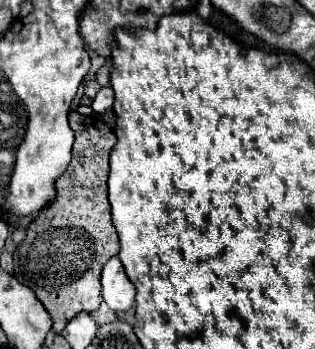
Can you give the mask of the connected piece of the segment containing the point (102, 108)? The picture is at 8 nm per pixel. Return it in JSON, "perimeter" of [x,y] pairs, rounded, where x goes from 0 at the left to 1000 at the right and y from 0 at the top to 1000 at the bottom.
{"perimeter":[[[327,249],[314,266],[308,266],[308,278],[295,284],[295,318],[302,324],[333,324],[340,312],[352,312],[352,301],[359,301],[359,255],[352,249]]]}

